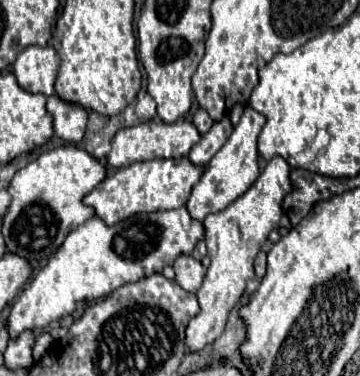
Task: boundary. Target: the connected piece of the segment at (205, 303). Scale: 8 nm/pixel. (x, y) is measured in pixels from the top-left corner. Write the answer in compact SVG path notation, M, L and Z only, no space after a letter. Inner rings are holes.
M272 158L258 180L246 190L234 204L222 212L208 214L204 218L204 240L208 246L208 256L212 260L202 288L196 292L200 302L200 312L188 320L186 326L186 348L190 352L200 352L206 344L212 344L226 326L228 312L244 294L246 282L254 278L254 258L260 252L260 246L268 238L283 216L282 198L292 188L290 180L290 166L280 158ZM248 204L248 206L246 206ZM244 236L250 236L244 238Z

